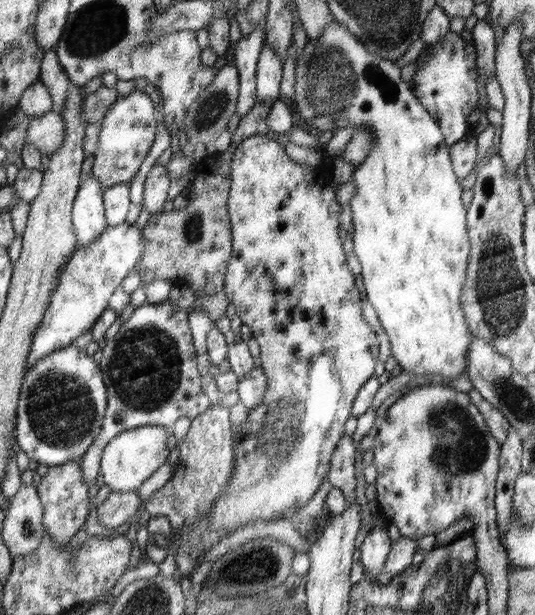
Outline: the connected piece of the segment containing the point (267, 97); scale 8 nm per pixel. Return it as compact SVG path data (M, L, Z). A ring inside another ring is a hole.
M265 39L265 45L260 61L258 62L257 72L257 91L258 101L269 101L269 105L275 99L279 100L283 98L279 83L282 79L282 63L280 58L271 50Z

